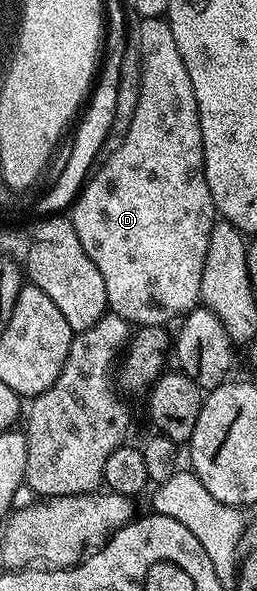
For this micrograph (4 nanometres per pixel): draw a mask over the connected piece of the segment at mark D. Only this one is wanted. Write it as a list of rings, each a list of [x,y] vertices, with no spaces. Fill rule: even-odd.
[[[145,18],[141,23],[141,89],[139,90],[139,106],[135,106],[135,118],[131,118],[131,130],[127,130],[127,138],[118,148],[112,149],[105,160],[105,165],[88,177],[80,195],[71,205],[71,219],[75,226],[75,234],[79,234],[79,242],[83,242],[83,250],[87,250],[87,258],[95,262],[99,274],[103,274],[103,286],[107,286],[108,311],[116,313],[133,326],[165,326],[168,320],[180,321],[187,313],[198,307],[203,282],[203,262],[207,258],[207,242],[211,238],[211,230],[215,223],[215,209],[211,190],[205,177],[205,159],[203,158],[203,138],[199,126],[199,114],[195,102],[195,90],[191,90],[191,77],[187,74],[187,66],[183,66],[183,58],[179,58],[179,46],[175,46],[175,34],[171,34],[171,26],[165,18]]]

